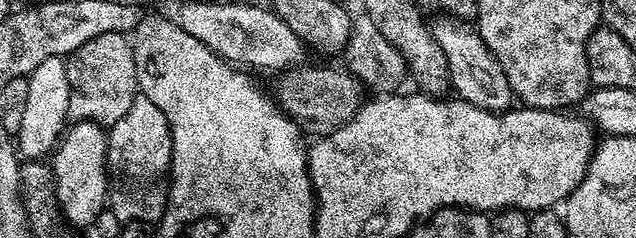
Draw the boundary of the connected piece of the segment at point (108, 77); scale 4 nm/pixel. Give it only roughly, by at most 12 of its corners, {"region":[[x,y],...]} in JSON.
{"region":[[126,33],[66,55],[67,114],[109,128],[137,97]]}

